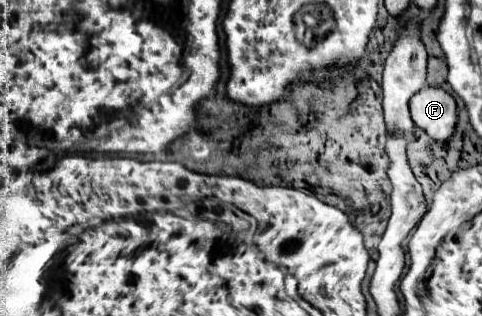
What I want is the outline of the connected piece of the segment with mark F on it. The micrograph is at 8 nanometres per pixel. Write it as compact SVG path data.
M425 87L409 101L413 123L437 141L443 141L453 133L457 123L455 109L455 99L441 87Z

